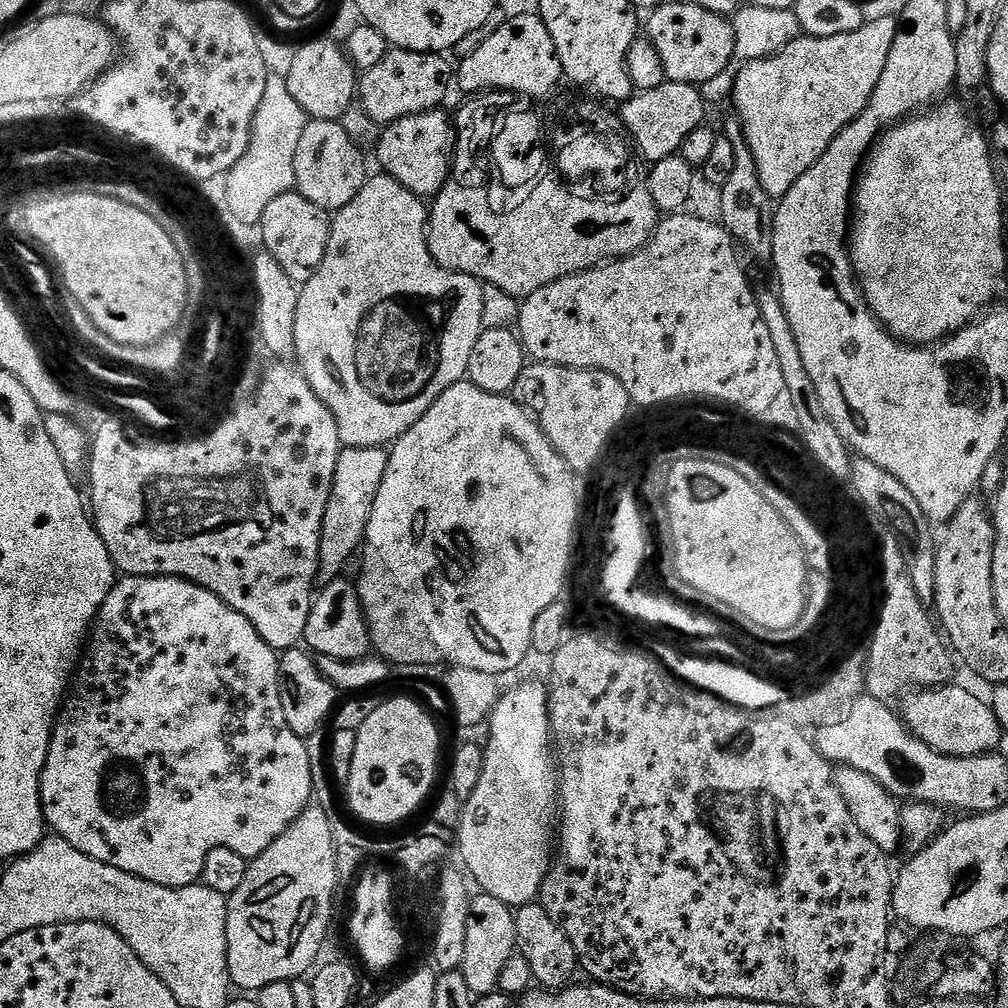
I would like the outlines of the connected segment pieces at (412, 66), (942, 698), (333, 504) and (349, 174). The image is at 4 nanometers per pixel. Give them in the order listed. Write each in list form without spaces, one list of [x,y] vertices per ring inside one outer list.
[[[392,48],[373,69],[365,71],[358,80],[358,104],[365,116],[378,126],[387,126],[402,118],[417,116],[441,107],[448,96],[448,87],[454,84],[454,68],[438,52],[411,52],[405,48]]]
[[[926,688],[903,697],[904,705],[898,708],[899,715],[909,732],[913,732],[926,746],[947,756],[982,756],[992,754],[1002,739],[1000,723],[992,713],[991,703],[979,700],[964,688]]]
[[[344,448],[341,451],[322,522],[321,565],[344,564],[352,555],[357,555],[358,549],[363,545],[370,510],[374,506],[378,486],[382,486],[387,465],[388,452],[384,448]]]
[[[309,119],[298,142],[298,154],[294,154],[295,191],[329,214],[339,212],[362,190],[366,179],[364,156],[350,134],[346,134],[341,121]]]

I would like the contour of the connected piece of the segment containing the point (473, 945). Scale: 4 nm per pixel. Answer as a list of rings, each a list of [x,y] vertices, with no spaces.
[[[485,894],[473,895],[466,922],[465,958],[459,966],[473,997],[479,998],[497,991],[502,966],[506,966],[516,951],[516,917],[513,909],[498,898]]]

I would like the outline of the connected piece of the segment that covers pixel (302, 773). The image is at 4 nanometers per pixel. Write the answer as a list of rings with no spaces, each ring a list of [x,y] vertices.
[[[124,576],[117,579],[116,583],[112,585],[110,594],[102,602],[95,620],[92,621],[90,635],[87,637],[86,647],[82,652],[82,659],[79,661],[74,673],[70,691],[67,693],[58,713],[58,723],[52,730],[52,741],[46,754],[46,766],[40,775],[40,805],[44,811],[45,825],[55,835],[61,836],[66,842],[70,842],[70,846],[82,850],[82,854],[86,854],[98,862],[106,862],[118,870],[129,872],[138,878],[161,884],[167,888],[185,888],[200,880],[202,866],[206,862],[206,854],[210,854],[210,850],[229,848],[234,850],[234,854],[242,854],[249,858],[261,856],[271,846],[272,841],[280,837],[288,829],[289,824],[294,823],[304,813],[304,809],[309,807],[311,801],[308,799],[313,799],[313,796],[312,779],[310,778],[310,758],[308,757],[308,746],[305,737],[294,734],[294,730],[290,730],[290,726],[286,722],[284,703],[280,697],[280,656],[276,649],[271,648],[261,638],[258,630],[254,630],[251,622],[242,614],[238,614],[238,610],[234,610],[228,604],[223,604],[213,592],[208,591],[206,588],[199,588],[199,586],[190,583],[188,580],[179,580],[176,576]]]

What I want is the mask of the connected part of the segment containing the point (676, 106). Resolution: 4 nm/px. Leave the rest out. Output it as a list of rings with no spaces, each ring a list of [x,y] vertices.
[[[665,82],[654,90],[637,91],[629,95],[623,101],[624,109],[618,112],[618,116],[635,151],[637,148],[648,162],[677,155],[682,142],[686,142],[686,138],[690,138],[690,134],[694,134],[694,130],[705,123],[704,96],[700,92],[703,91],[695,84]]]

